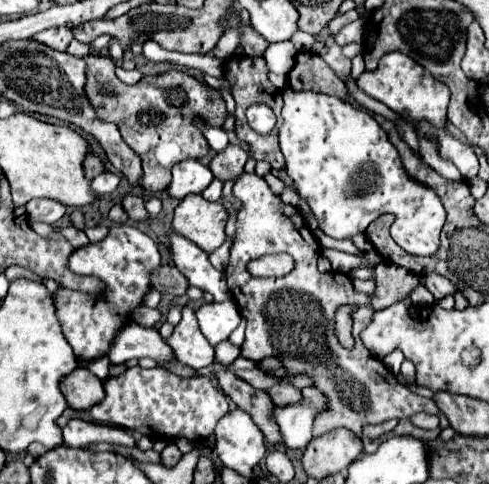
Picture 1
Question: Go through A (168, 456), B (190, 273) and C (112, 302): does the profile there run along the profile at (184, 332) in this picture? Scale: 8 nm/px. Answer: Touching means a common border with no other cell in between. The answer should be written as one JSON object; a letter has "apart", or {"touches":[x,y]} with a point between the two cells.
{"A":"apart","B":"apart","C":"apart"}

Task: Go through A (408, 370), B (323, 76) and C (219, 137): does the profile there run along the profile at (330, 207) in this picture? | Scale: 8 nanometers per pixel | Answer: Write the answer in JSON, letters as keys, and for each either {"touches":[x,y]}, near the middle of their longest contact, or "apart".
{"A":"apart","B":{"touches":[320,92]},"C":"apart"}

